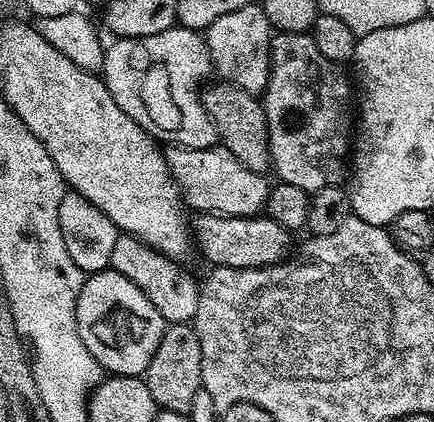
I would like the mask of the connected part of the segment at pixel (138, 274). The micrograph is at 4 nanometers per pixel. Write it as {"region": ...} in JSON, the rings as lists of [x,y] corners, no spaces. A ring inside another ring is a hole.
{"region":[[[121,232],[118,240],[114,240],[114,253],[110,256],[110,267],[116,270],[130,284],[138,287],[158,308],[158,312],[164,317],[165,323],[174,322],[191,323],[198,312],[198,296],[200,286],[192,279],[190,271],[175,258],[168,258],[161,250],[155,250],[145,242],[140,242],[133,234]]]}

